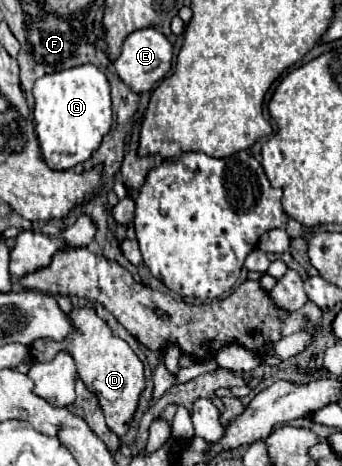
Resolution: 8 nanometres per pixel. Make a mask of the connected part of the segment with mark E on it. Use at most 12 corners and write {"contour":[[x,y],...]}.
{"contour":[[155,27],[133,31],[113,61],[135,93],[171,71],[173,45]]}

